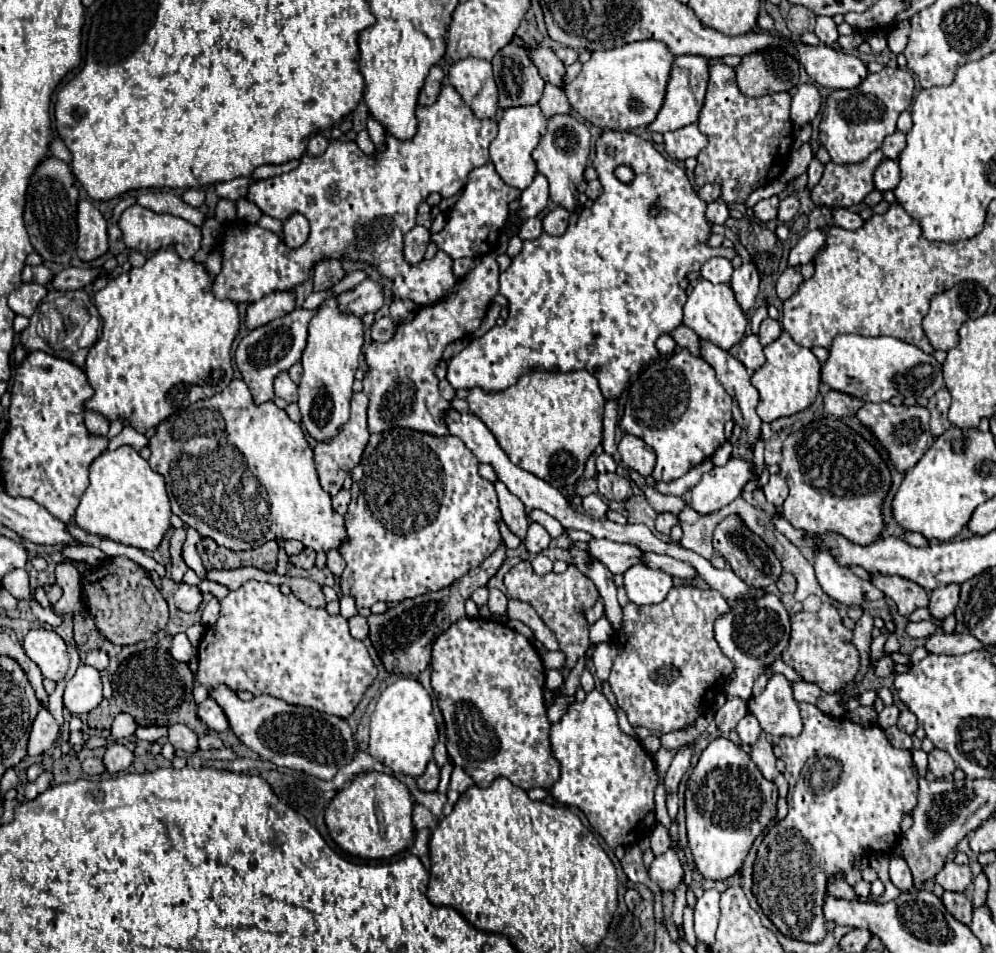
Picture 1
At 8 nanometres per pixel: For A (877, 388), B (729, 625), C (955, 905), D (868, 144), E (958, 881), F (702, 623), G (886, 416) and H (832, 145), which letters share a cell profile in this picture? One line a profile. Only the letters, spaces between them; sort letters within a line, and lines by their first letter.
A
B
C
D H
E
F
G

